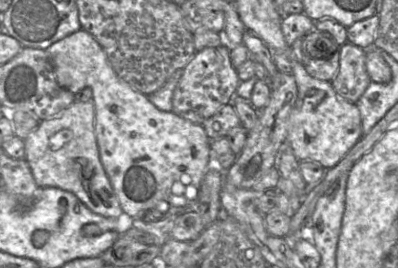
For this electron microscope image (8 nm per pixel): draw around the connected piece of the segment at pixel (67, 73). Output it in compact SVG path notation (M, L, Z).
M82 28L45 49L60 87L76 94L86 87L92 89L95 107L95 134L104 170L116 193L125 219L134 217L157 221L165 215L183 214L197 203L201 181L206 170L214 165L210 139L202 124L190 122L173 111L159 110L148 96L120 79L110 65L97 40Z

